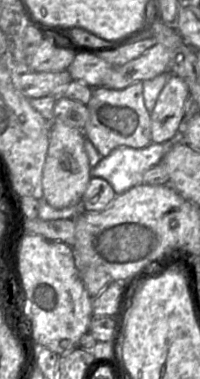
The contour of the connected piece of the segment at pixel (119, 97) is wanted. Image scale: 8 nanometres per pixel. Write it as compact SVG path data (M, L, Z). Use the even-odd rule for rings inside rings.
M137 82L122 90L105 87L92 89L92 96L86 105L89 119L83 132L102 157L120 146L140 149L152 143L151 117L145 107L142 86L142 82Z

